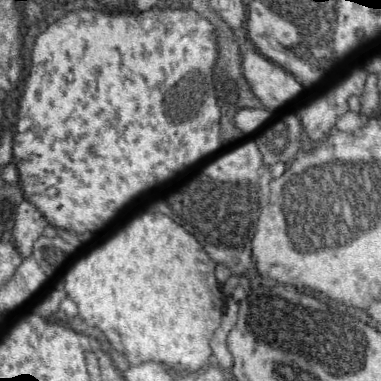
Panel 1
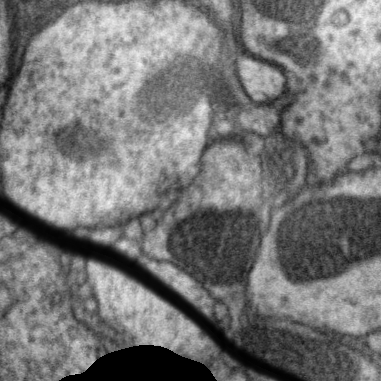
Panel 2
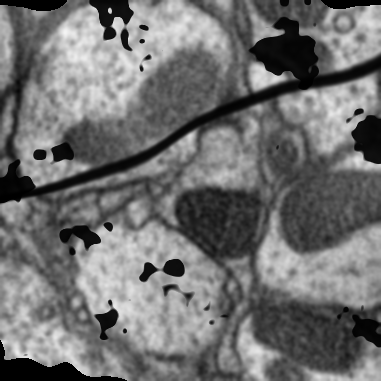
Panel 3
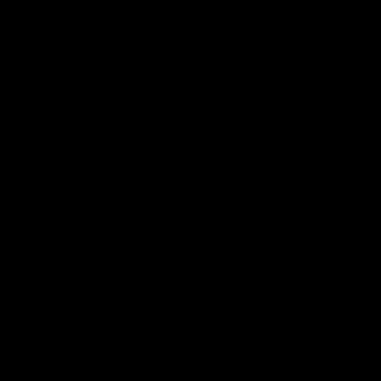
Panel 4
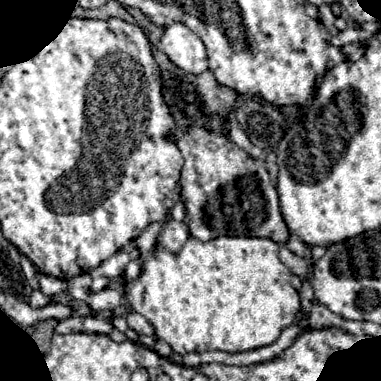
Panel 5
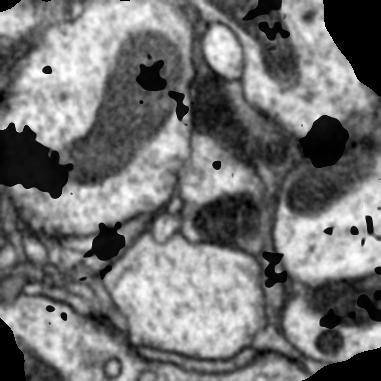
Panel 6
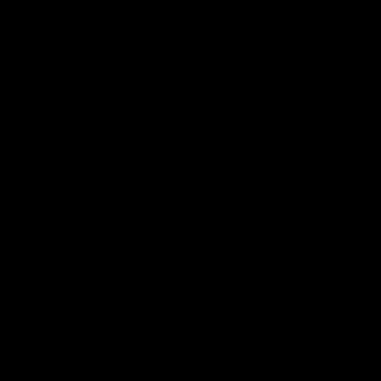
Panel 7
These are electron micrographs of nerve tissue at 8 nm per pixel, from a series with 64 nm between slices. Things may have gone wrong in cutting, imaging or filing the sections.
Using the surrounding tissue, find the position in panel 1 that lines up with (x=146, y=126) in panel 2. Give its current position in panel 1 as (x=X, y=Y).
(x=164, y=137)

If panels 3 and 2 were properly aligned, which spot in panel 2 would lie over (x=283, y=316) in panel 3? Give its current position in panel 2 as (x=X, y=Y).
(x=273, y=344)

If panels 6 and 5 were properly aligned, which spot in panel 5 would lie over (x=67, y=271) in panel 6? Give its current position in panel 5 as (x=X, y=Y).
(x=93, y=300)

